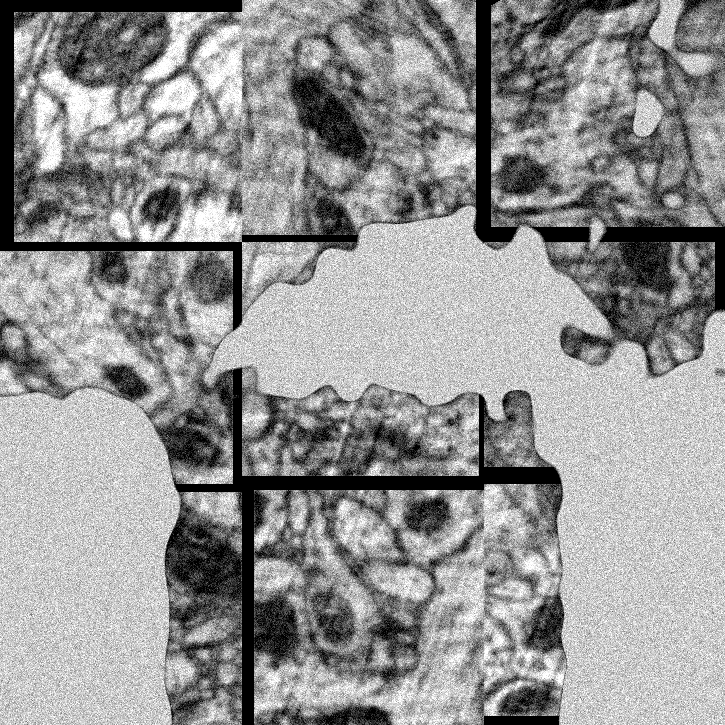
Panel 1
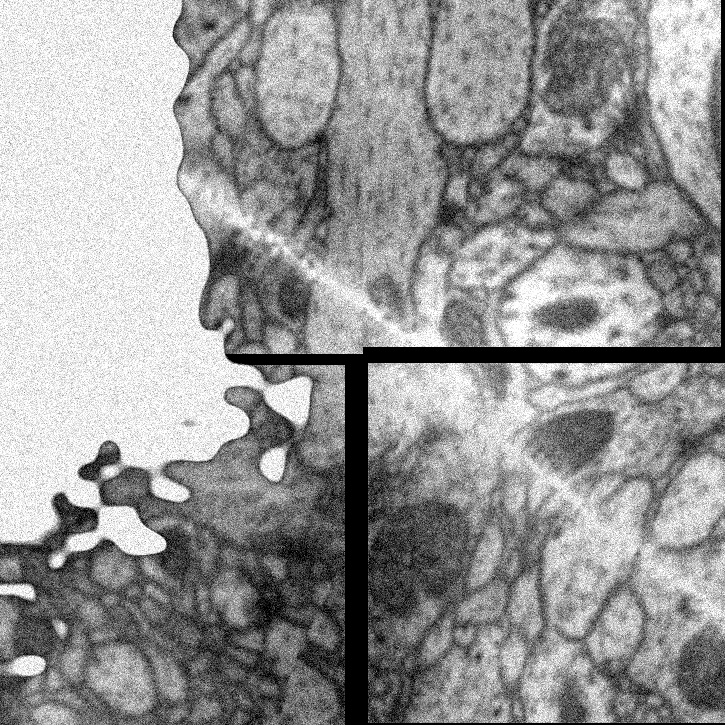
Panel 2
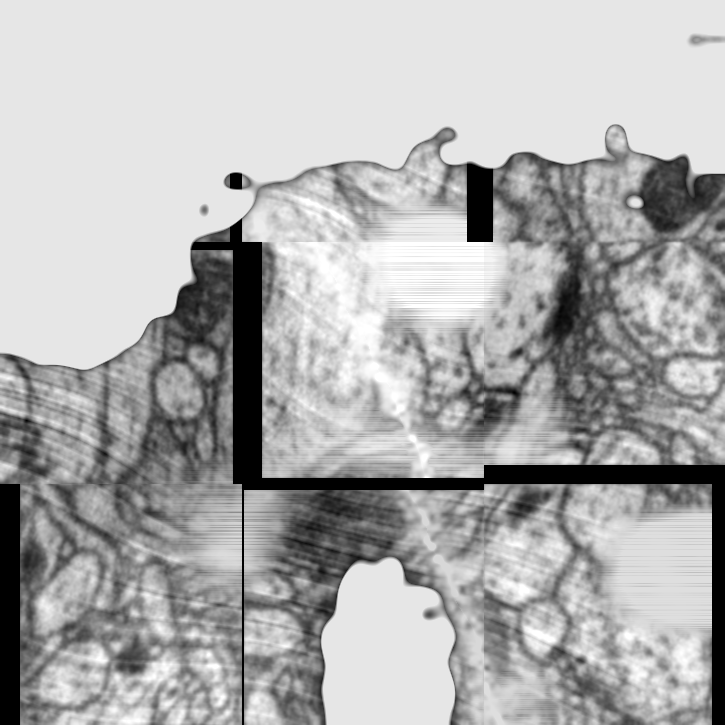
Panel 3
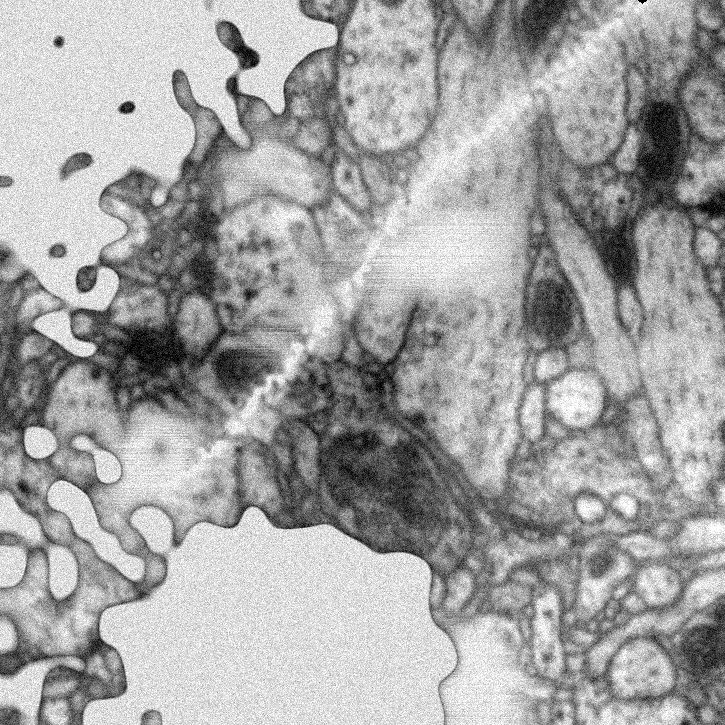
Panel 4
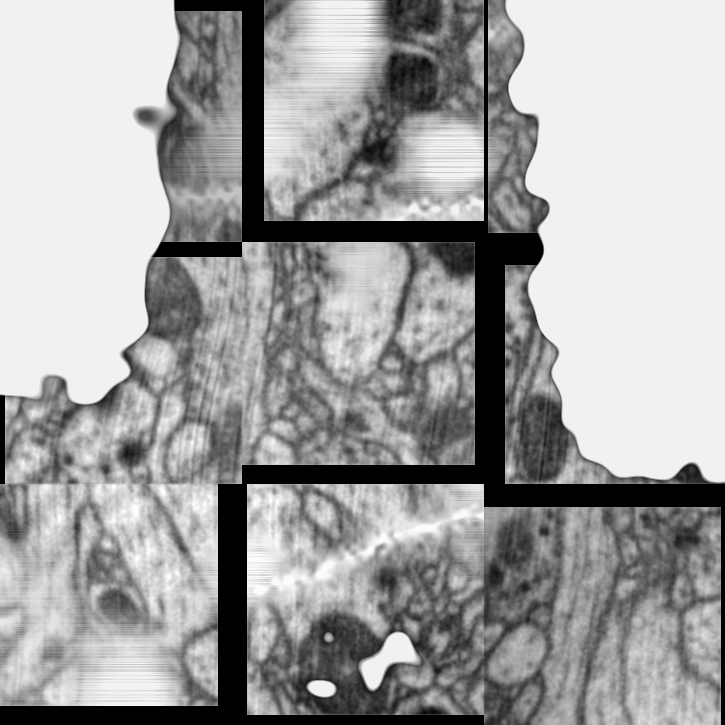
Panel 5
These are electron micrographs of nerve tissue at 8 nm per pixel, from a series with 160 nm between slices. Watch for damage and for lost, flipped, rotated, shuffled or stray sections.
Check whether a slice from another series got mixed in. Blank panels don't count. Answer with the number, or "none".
1

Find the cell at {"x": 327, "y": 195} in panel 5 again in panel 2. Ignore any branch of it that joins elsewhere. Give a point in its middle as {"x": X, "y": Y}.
{"x": 634, "y": 222}

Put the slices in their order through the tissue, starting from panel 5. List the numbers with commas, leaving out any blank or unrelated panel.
5, 3, 4, 2

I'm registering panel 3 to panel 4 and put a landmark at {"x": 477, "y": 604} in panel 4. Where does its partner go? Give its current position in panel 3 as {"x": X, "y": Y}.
{"x": 258, "y": 590}

